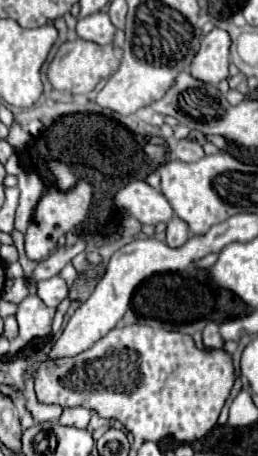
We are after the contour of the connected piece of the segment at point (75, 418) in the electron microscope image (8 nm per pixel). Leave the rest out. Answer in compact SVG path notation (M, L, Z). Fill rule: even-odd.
M72 407L72 409L64 409L60 419L58 419L62 425L74 425L74 427L80 427L84 429L90 421L90 411L84 409L84 407Z

